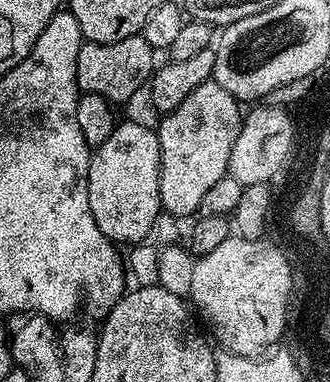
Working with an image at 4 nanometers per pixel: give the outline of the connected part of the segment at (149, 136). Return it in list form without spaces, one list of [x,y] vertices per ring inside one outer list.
[[[135,120],[116,123],[113,134],[91,153],[89,206],[97,226],[116,245],[134,246],[146,241],[161,217],[159,189],[159,134]]]

